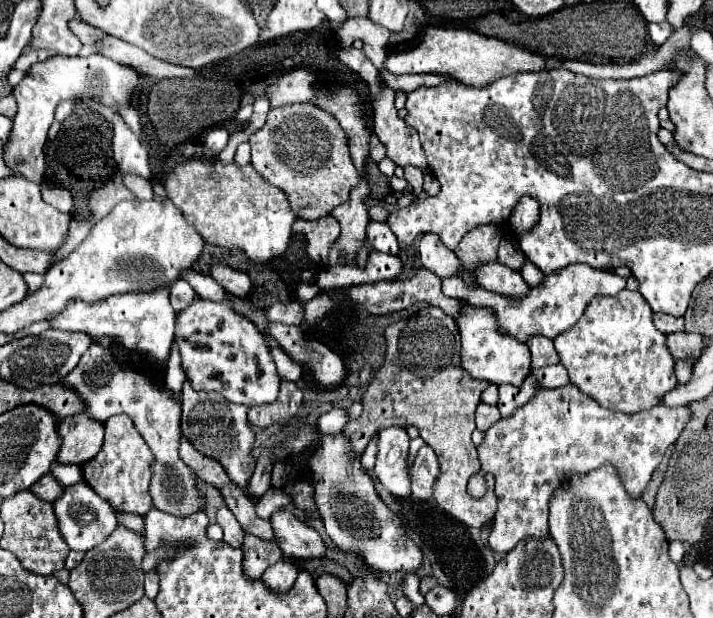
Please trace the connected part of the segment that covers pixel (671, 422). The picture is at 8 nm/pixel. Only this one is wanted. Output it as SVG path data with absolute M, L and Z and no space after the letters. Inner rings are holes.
M565 384L555 390L539 390L535 398L531 398L525 406L517 408L509 418L501 418L495 422L483 436L481 444L477 446L479 460L485 472L491 472L495 476L495 496L499 502L495 522L489 534L489 546L499 552L507 554L519 540L531 538L531 536L545 536L547 516L549 516L549 498L557 484L563 480L567 472L589 472L597 466L609 462L619 470L619 476L635 498L641 498L641 492L645 490L647 482L651 480L653 470L659 466L665 450L675 442L675 438L681 434L681 428L685 428L685 422L689 422L689 408L665 408L665 406L653 406L651 410L643 410L637 414L625 414L625 412L613 412L597 406L597 402L583 394L575 384Z

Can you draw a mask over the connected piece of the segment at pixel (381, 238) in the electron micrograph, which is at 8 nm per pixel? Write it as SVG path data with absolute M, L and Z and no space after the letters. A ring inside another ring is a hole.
M369 222L367 238L369 238L369 244L373 246L373 250L377 250L377 252L385 252L385 254L399 252L397 238L391 232L391 228L387 226L387 222Z

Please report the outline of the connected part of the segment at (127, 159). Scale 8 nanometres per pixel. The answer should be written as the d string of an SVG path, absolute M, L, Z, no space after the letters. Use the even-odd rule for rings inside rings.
M93 98L81 100L81 102L85 102L91 110L103 114L113 124L113 130L115 130L115 136L113 136L113 152L115 152L115 156L113 158L119 164L119 170L135 172L139 176L151 178L149 154L147 154L145 146L141 146L141 140L123 122L123 118L119 118L119 114L115 114L111 108L93 102Z

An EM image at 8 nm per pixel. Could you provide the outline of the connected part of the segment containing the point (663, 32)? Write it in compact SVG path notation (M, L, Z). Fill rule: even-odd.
M649 24L647 30L649 30L649 36L651 36L651 40L653 40L655 46L661 46L671 36L667 24Z

